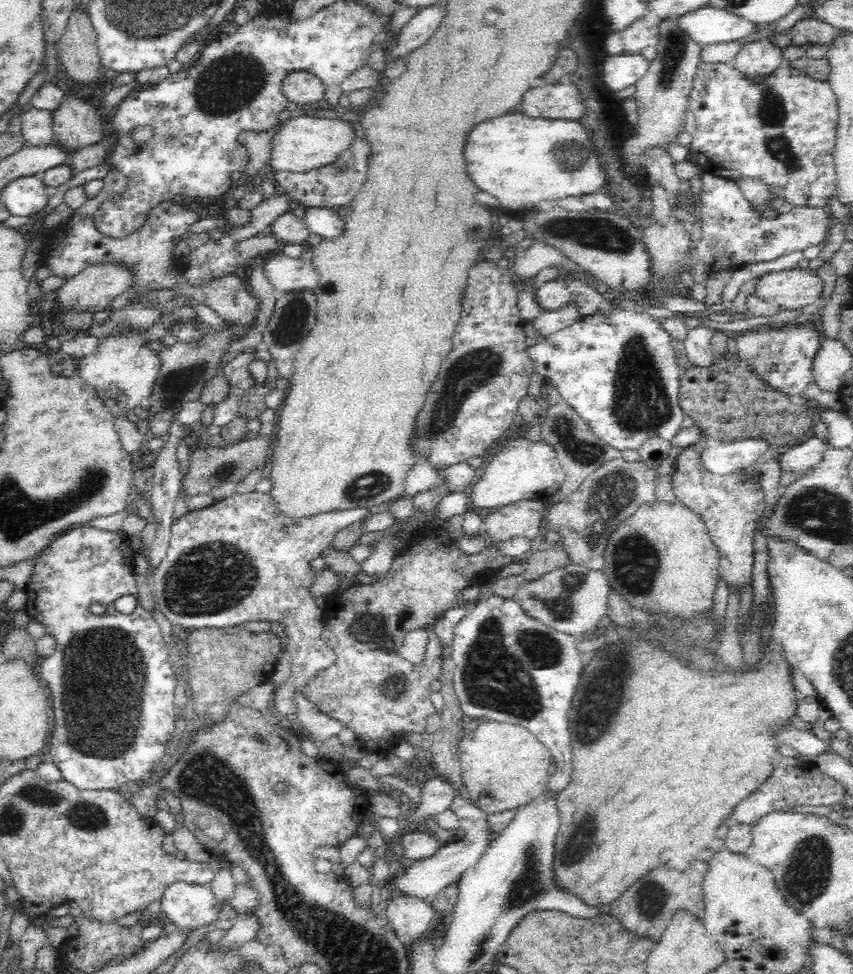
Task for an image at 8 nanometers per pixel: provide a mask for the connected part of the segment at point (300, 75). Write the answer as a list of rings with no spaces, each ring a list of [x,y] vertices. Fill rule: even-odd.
[[[294,71],[285,76],[282,90],[289,102],[302,106],[324,99],[326,87],[315,74],[308,71]]]

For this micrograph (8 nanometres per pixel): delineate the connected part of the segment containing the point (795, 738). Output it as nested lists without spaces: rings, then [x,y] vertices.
[[[792,725],[784,727],[779,732],[779,742],[790,745],[792,749],[796,749],[800,756],[808,756],[808,758],[818,758],[818,756],[826,756],[832,752],[830,745],[818,739],[811,731],[801,731],[793,728]]]

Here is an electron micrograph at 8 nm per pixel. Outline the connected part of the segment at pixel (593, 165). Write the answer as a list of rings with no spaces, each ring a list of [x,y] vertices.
[[[508,114],[502,118],[494,118],[492,122],[478,124],[468,136],[468,148],[464,148],[464,158],[468,160],[468,174],[472,182],[484,190],[494,194],[500,200],[503,209],[512,208],[518,212],[524,204],[536,204],[540,200],[562,200],[562,198],[584,198],[588,194],[598,192],[607,182],[603,164],[595,152],[586,128],[580,121],[552,120],[530,118],[520,114]]]

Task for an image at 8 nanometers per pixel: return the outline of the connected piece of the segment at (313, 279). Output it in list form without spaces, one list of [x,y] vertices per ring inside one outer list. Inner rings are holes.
[[[284,254],[270,256],[264,262],[264,274],[276,290],[315,290],[318,285],[319,275],[312,262],[290,258]]]

